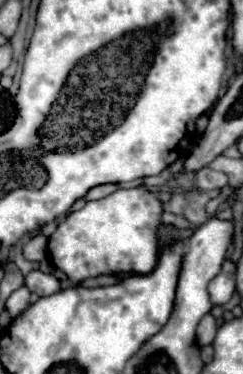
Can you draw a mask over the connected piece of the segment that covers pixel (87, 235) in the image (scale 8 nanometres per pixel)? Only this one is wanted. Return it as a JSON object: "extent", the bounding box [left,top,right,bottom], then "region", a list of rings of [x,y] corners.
{"extent":[49,187,161,285],"region":[[[145,187],[117,189],[105,199],[89,201],[83,209],[71,213],[49,237],[51,261],[75,285],[87,277],[123,271],[147,275],[157,263],[157,227],[161,213],[161,203]]]}

